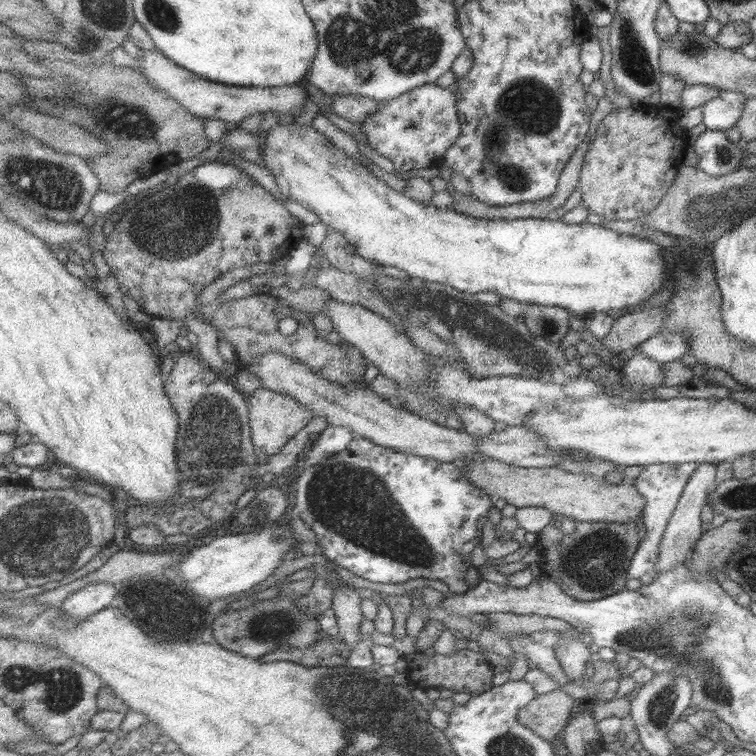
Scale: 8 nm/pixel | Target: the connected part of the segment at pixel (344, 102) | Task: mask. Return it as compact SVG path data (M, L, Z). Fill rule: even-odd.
M336 94L333 98L332 109L342 118L354 123L361 123L370 114L375 114L380 102L370 96L357 96L356 94Z

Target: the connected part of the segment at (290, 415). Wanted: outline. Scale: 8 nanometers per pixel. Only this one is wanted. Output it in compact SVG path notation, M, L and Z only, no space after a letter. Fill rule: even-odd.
M260 386L248 399L251 406L255 446L269 456L282 452L282 449L302 430L308 428L308 425L312 424L312 421L317 417L316 411L310 409L300 399L287 394L280 394L264 386Z

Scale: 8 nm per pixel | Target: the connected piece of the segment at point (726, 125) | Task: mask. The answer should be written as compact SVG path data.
M719 90L718 95L703 106L703 124L706 129L726 131L733 128L742 115L748 98L735 91Z

